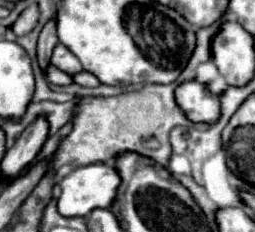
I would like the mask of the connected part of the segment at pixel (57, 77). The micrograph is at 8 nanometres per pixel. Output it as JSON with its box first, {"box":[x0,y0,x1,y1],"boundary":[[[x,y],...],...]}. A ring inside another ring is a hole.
{"box":[46,65,72,85],"boundary":[[[48,65],[48,67],[46,67],[46,77],[48,77],[50,83],[54,83],[54,85],[70,85],[70,83],[72,83],[72,77],[70,77],[68,73],[60,71],[60,69],[54,67],[54,65]]]}

